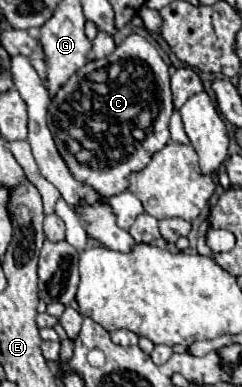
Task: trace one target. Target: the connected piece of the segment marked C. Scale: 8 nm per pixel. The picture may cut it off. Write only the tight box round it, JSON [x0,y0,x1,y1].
[48,33,174,197]

